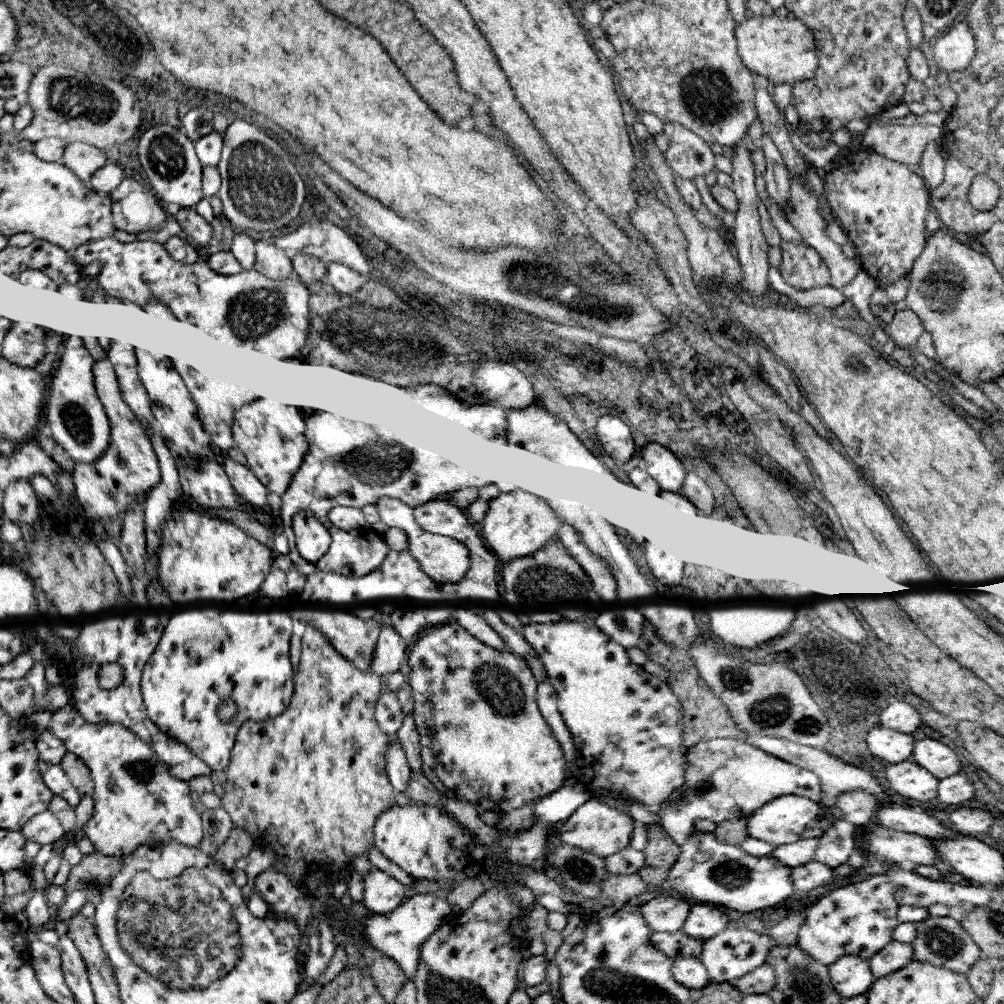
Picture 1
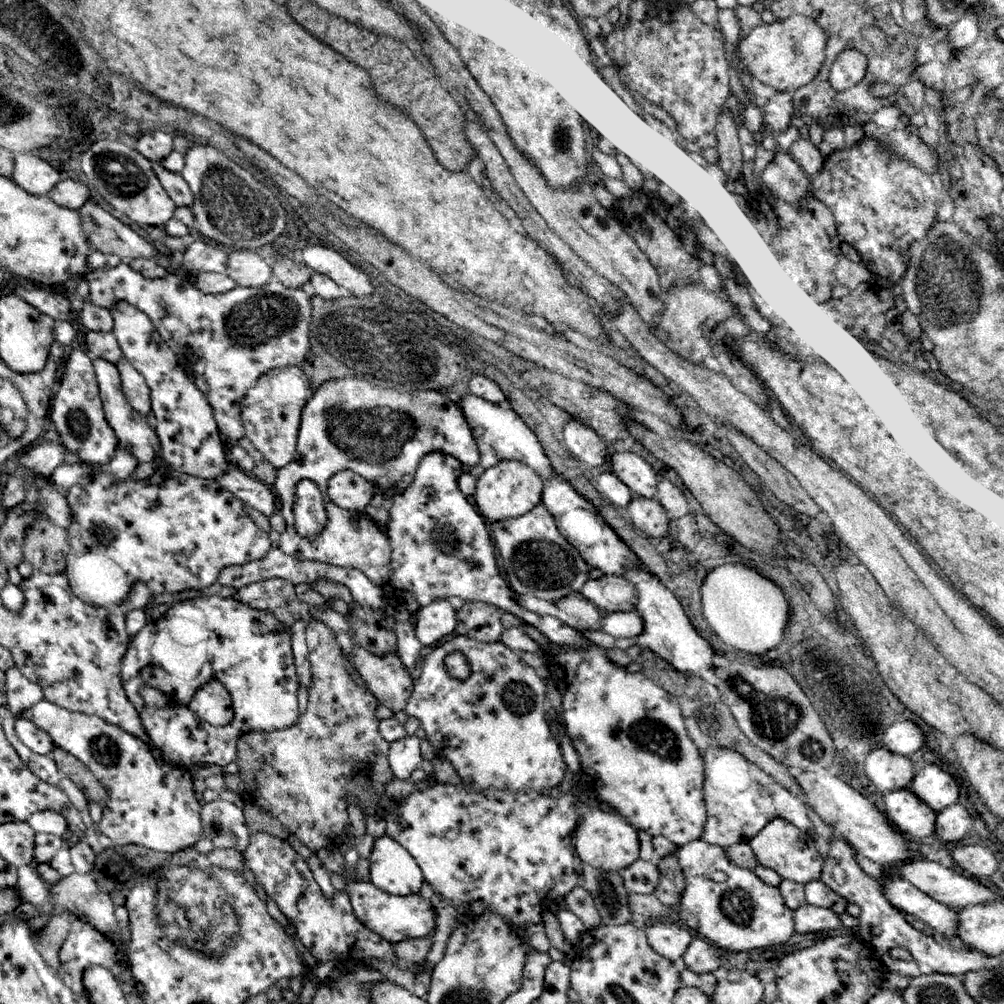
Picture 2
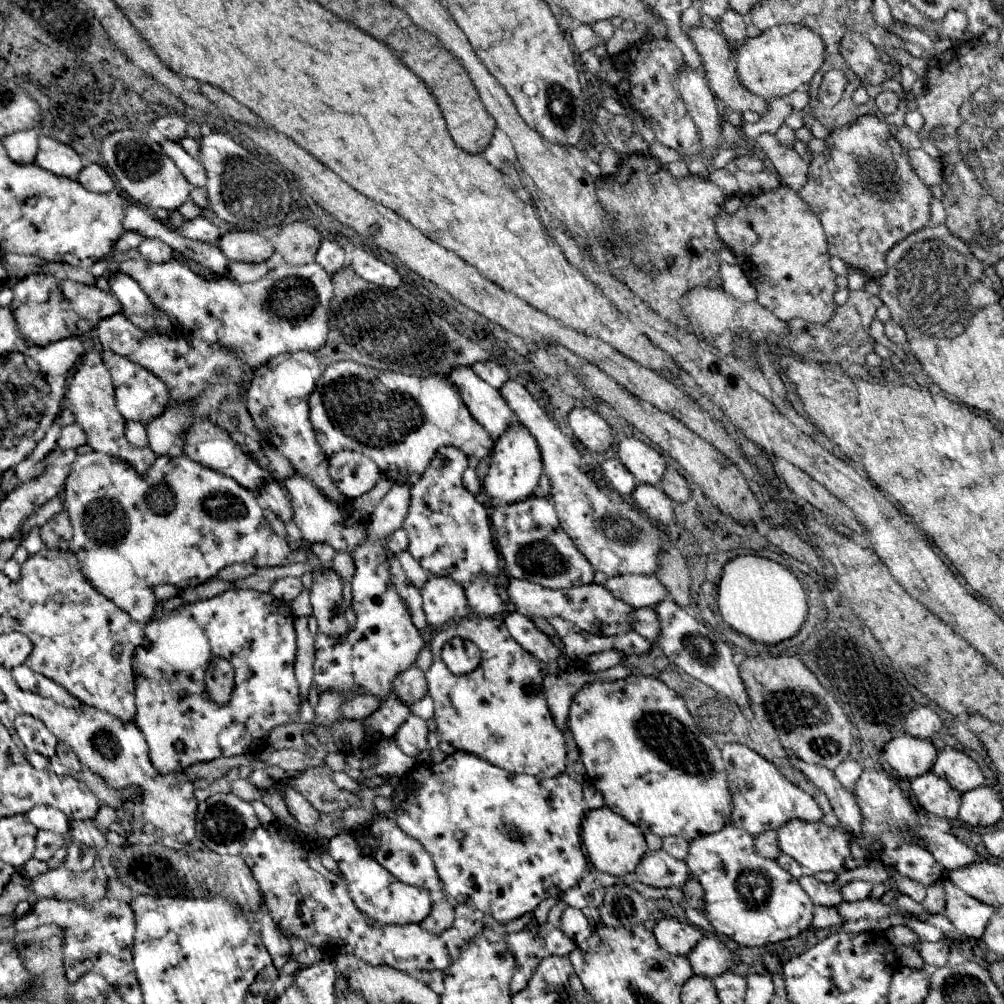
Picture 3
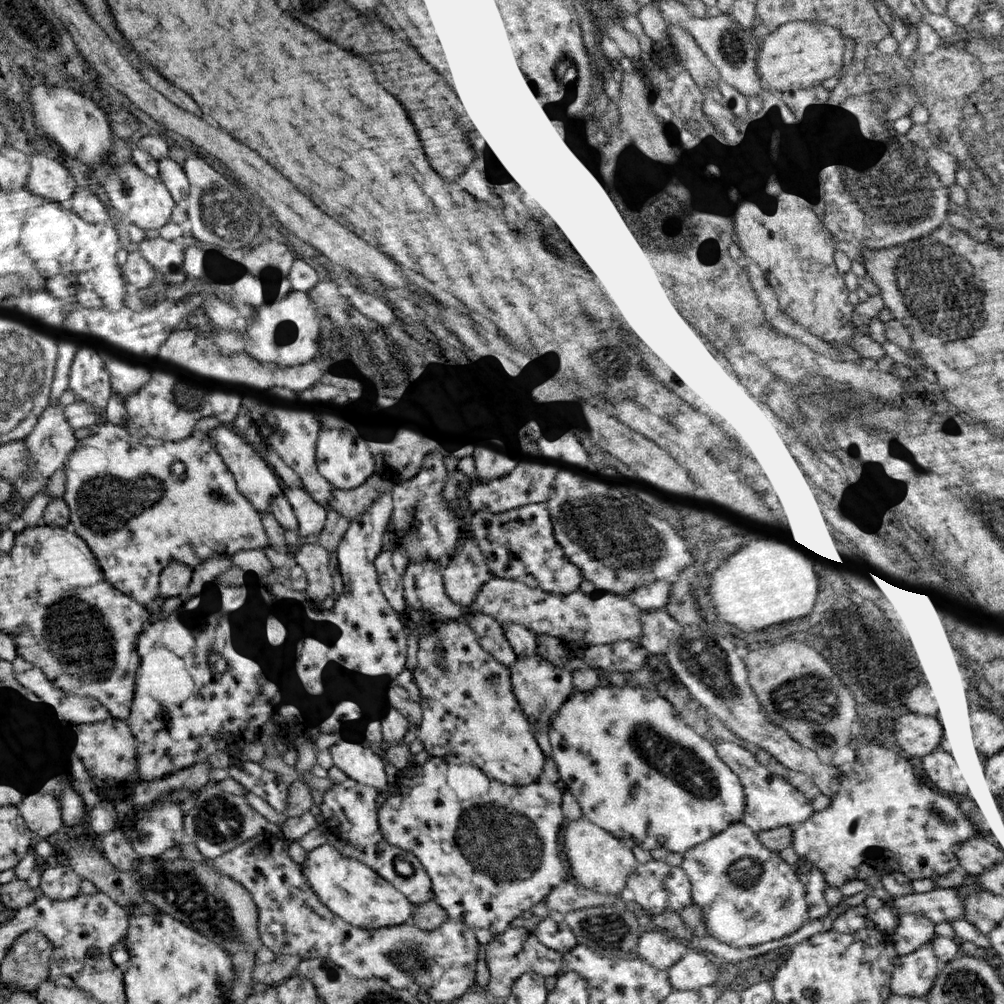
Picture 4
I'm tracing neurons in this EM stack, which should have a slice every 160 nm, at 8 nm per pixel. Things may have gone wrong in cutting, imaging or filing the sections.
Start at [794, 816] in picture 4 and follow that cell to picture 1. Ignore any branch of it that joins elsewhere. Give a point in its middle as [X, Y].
[732, 782]

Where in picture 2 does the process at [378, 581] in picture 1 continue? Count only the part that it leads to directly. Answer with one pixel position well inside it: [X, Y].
[433, 504]

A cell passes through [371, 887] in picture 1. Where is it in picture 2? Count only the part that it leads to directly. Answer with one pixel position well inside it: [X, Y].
[391, 867]

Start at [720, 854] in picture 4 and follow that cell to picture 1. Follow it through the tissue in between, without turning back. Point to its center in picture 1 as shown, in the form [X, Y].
[716, 872]

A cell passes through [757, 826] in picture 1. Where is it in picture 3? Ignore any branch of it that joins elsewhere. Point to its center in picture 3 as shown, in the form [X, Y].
[817, 847]

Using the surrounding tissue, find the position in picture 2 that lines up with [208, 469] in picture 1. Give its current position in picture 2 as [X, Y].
[205, 451]

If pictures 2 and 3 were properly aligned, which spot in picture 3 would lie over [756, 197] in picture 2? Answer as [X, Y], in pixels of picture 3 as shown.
[745, 209]

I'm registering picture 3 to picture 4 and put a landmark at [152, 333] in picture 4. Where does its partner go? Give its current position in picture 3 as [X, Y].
[172, 302]

